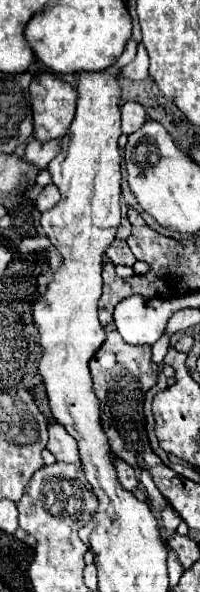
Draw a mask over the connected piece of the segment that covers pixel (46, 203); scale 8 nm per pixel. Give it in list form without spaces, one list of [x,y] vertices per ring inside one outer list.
[[[49,184],[49,186],[45,186],[45,190],[37,196],[35,204],[37,204],[37,208],[39,208],[41,212],[45,212],[45,210],[51,210],[51,208],[59,202],[59,198],[61,198],[59,190],[57,190],[53,184]]]

